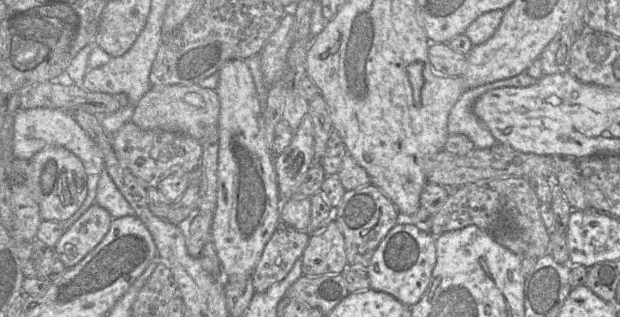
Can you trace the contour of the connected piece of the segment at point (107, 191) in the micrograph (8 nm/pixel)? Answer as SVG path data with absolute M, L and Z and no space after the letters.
M105 169L100 174L94 203L105 208L113 218L135 214Z

